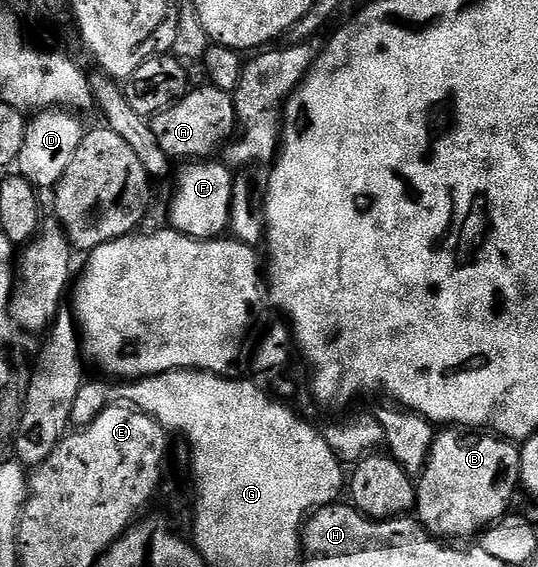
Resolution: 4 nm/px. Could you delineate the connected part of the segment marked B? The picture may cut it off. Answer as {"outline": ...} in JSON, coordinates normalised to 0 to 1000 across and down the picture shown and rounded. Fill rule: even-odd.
{"outline":[[[823,757],[814,762],[794,808],[794,824],[777,840],[771,862],[770,907],[803,944],[823,954],[875,951],[928,921],[944,907],[950,878],[965,850],[965,788],[920,764],[870,764],[861,757]]]}

